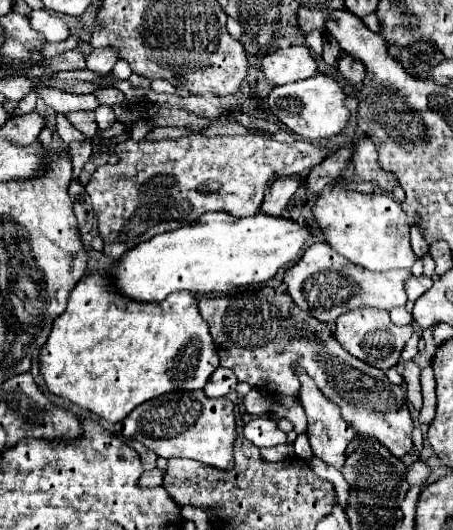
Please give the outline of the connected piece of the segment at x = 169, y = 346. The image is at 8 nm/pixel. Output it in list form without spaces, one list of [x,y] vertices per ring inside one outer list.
[[[85,275],[75,285],[67,309],[55,319],[49,339],[39,353],[39,371],[47,389],[109,423],[123,421],[137,405],[153,397],[171,391],[203,389],[217,367],[219,357],[209,335],[209,325],[199,315],[195,295],[171,293],[161,303],[137,303],[115,293],[107,275]]]

